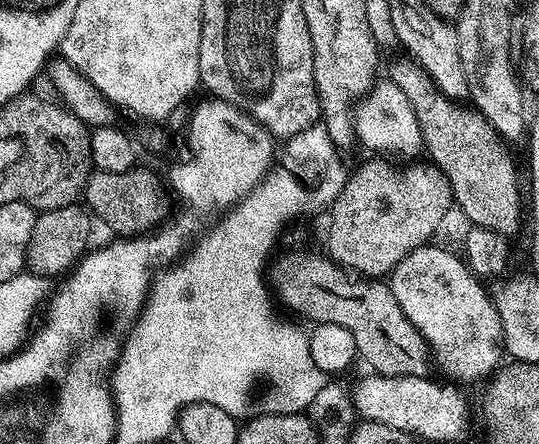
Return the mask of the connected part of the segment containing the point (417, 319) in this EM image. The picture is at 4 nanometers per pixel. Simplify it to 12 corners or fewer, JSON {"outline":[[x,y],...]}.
{"outline":[[433,245],[387,285],[457,384],[503,362],[482,279]]}

